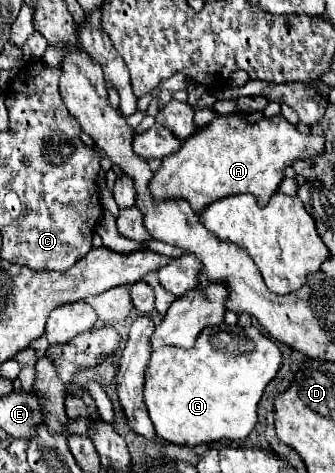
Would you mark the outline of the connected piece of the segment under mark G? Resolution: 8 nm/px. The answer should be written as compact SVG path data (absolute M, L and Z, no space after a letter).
M220 324L206 328L190 350L164 346L152 352L146 374L144 374L144 404L148 416L156 428L156 434L164 440L180 446L212 444L220 440L238 442L244 440L258 420L258 402L264 388L276 376L282 366L282 352L274 340L260 334L256 328L238 328Z

